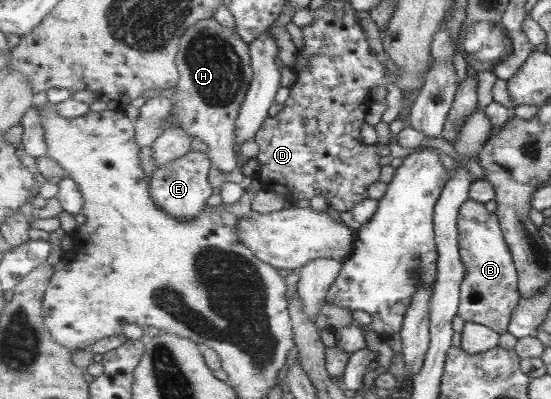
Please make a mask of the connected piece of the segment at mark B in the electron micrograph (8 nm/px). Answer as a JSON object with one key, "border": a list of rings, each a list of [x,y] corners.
{"border":[[[469,199],[458,216],[459,247],[467,275],[461,285],[459,316],[467,322],[478,322],[501,335],[508,333],[512,315],[520,305],[519,271],[511,247],[504,238],[498,214],[490,213],[483,203]]]}

